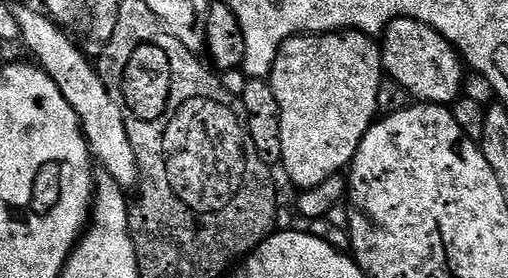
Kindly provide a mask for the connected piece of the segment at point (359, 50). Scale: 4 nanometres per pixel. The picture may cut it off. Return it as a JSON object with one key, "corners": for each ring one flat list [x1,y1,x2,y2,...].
{"corners":[[354,30,296,34,279,47,269,79,281,110,281,168,287,171,296,189,321,186,330,176,340,175,350,165,364,134,380,115,377,90,385,79,380,45,368,33]]}

